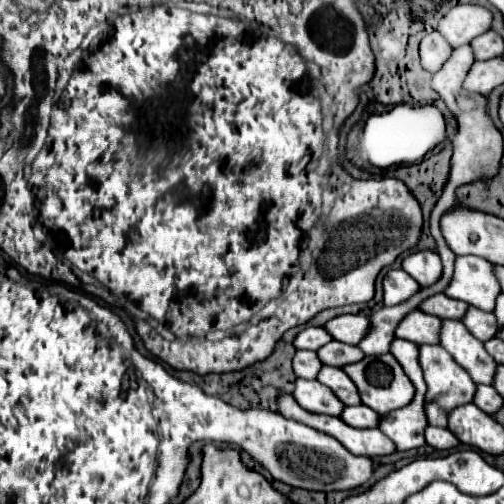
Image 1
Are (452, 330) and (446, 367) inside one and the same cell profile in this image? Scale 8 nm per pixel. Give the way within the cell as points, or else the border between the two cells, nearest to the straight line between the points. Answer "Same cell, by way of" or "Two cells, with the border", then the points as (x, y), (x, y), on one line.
Two cells, with the border (439, 344), (451, 354), (451, 357), (469, 373), (471, 379), (477, 384)

